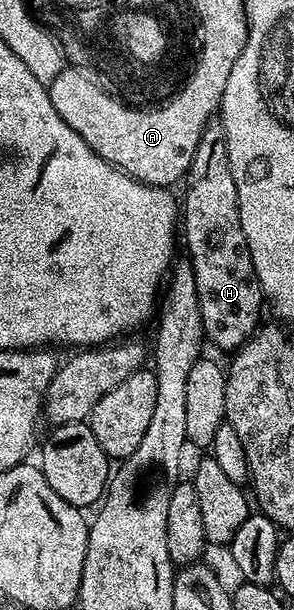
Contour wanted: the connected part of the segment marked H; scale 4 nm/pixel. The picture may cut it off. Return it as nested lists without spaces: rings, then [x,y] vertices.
[[[219,120],[209,122],[198,140],[194,160],[190,160],[188,173],[182,179],[182,242],[188,245],[187,261],[192,263],[194,284],[198,284],[198,308],[202,308],[204,337],[220,350],[235,352],[261,325],[260,309],[265,309],[266,299],[260,290],[258,276],[254,272],[254,260],[250,260],[250,248],[246,244],[246,232],[242,232],[242,220],[238,212],[238,188],[234,188],[234,176],[230,172],[228,141],[224,138],[224,124]]]

